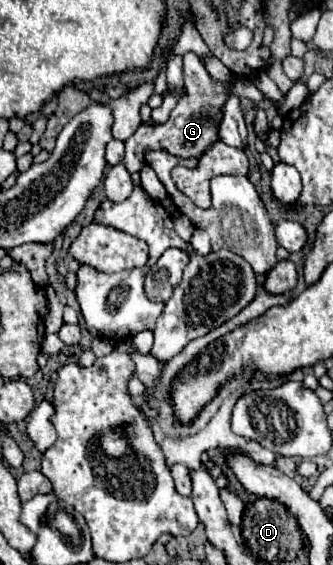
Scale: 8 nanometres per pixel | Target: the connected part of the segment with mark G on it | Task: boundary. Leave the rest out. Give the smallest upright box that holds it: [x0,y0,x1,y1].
[124,52,226,172]

